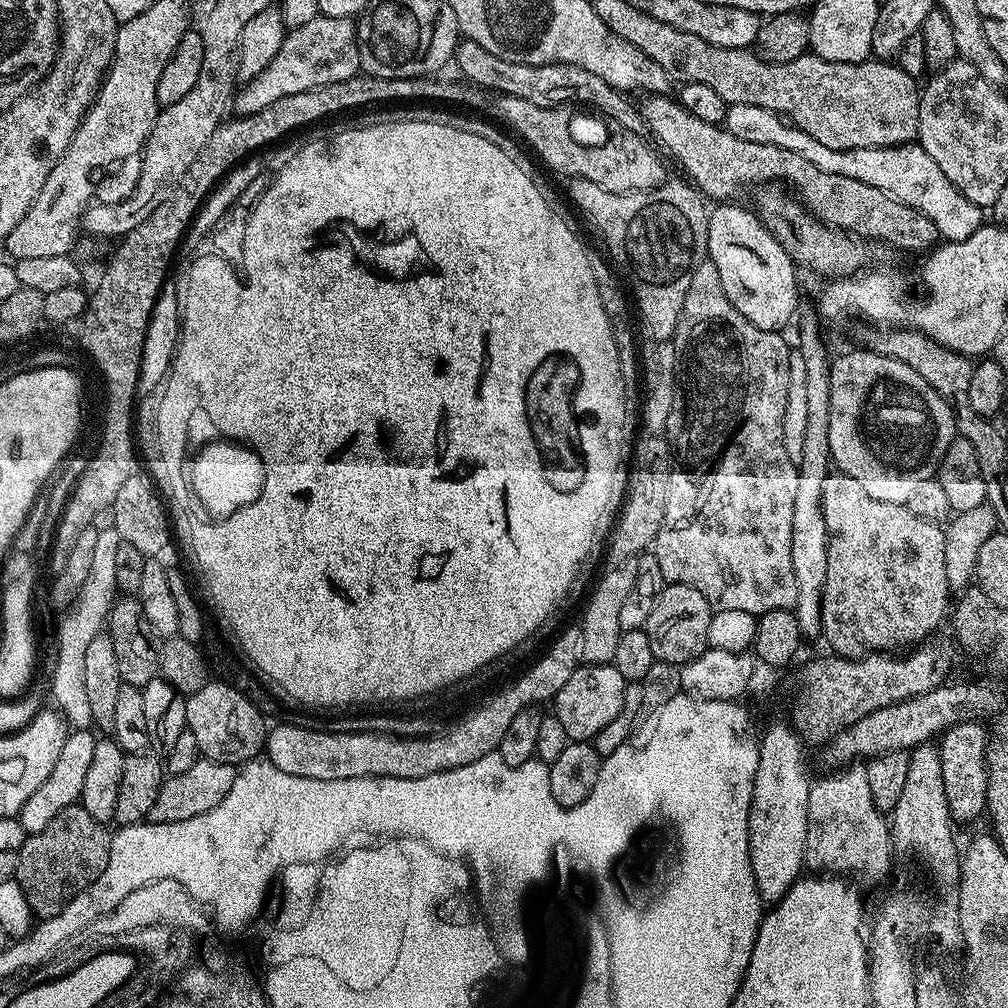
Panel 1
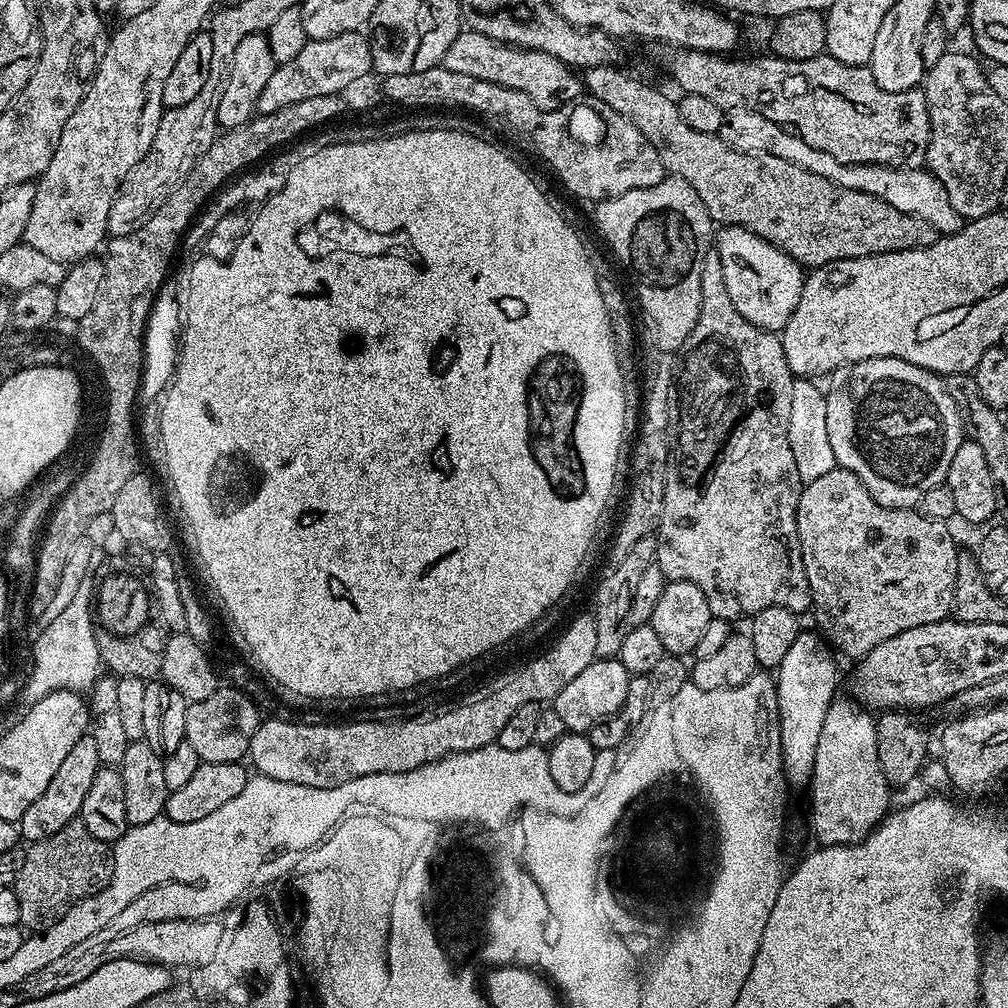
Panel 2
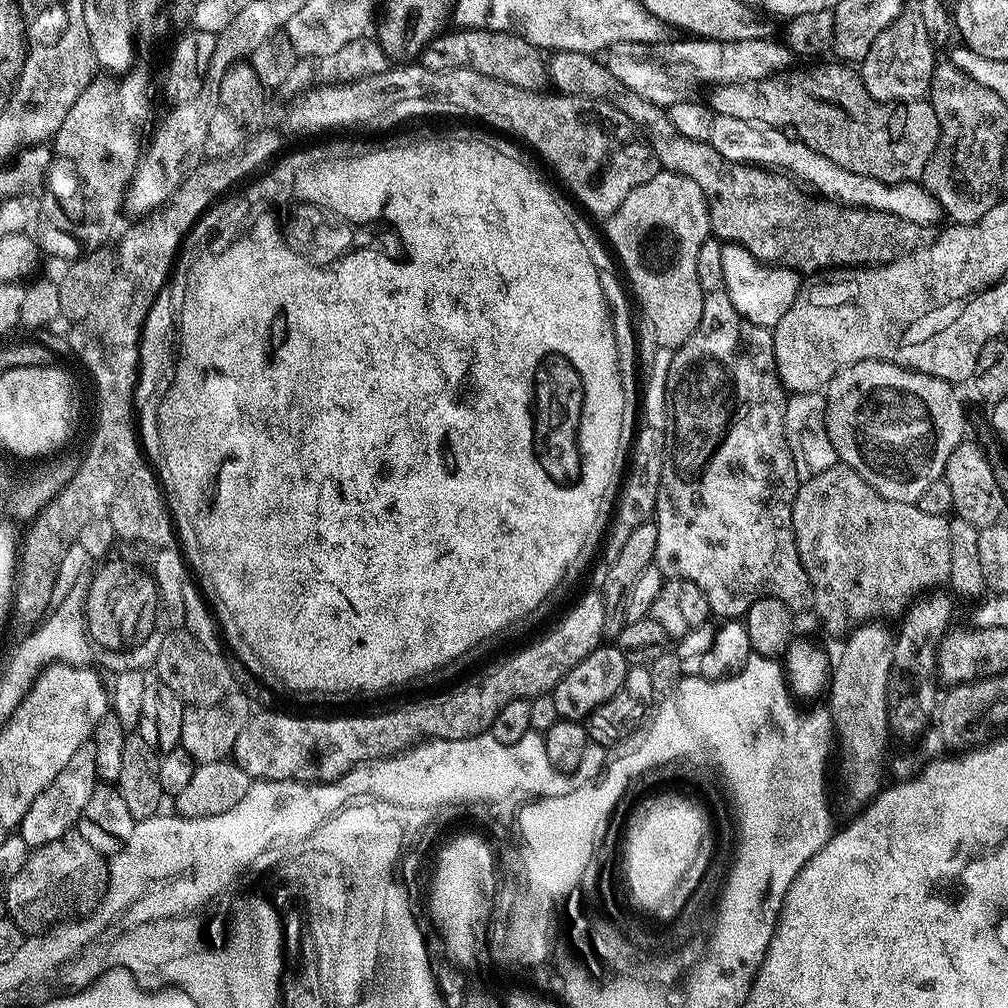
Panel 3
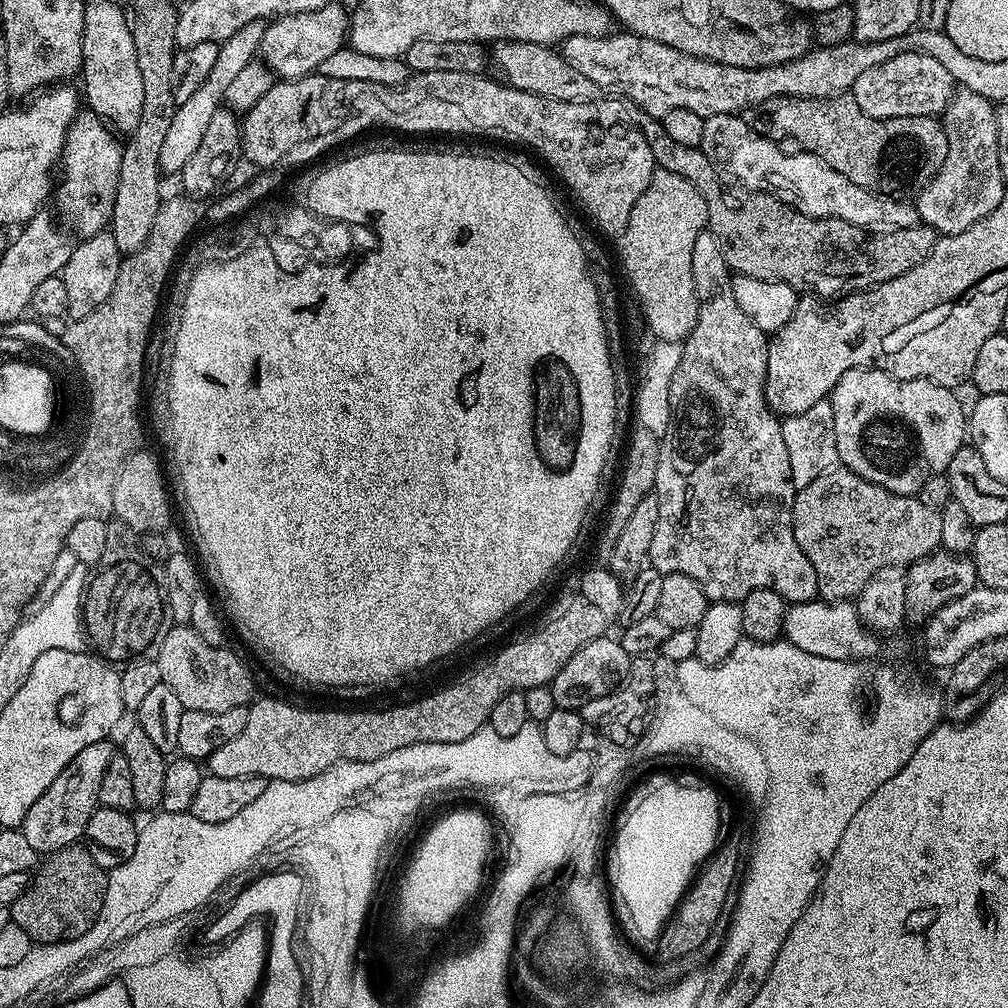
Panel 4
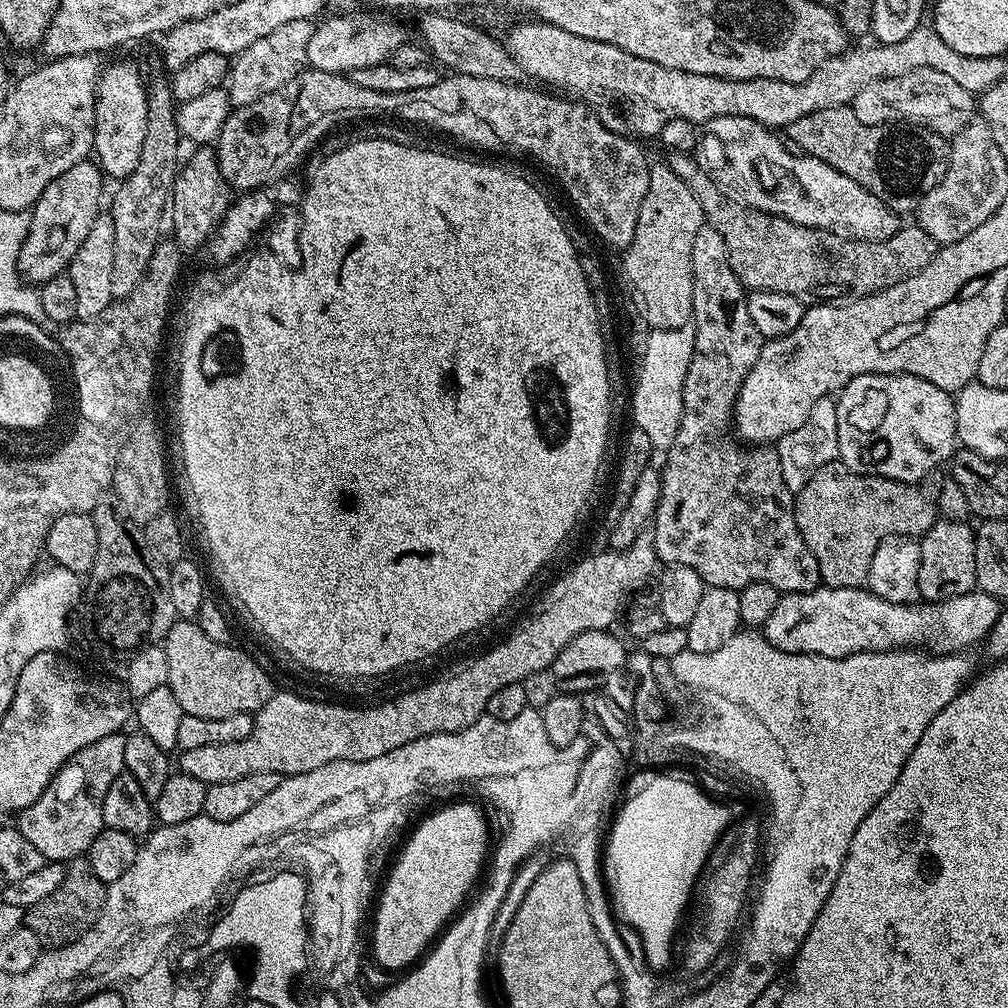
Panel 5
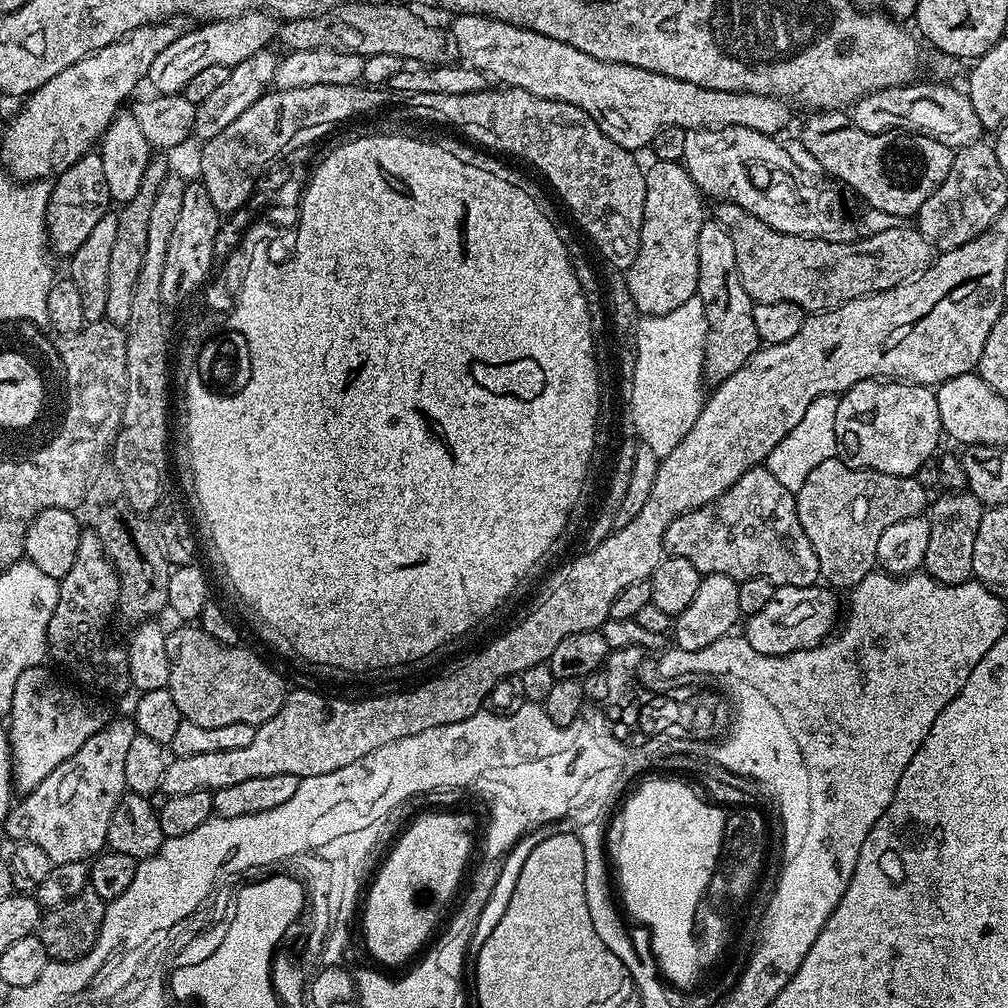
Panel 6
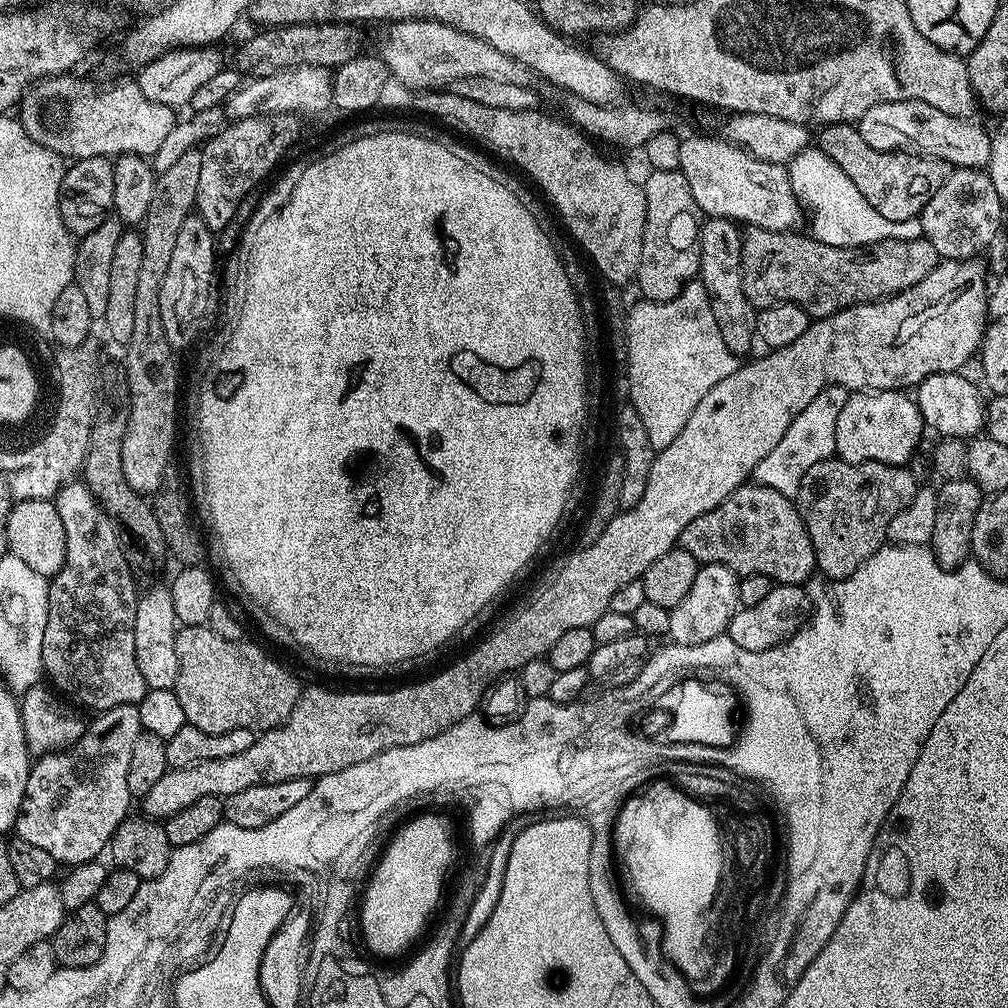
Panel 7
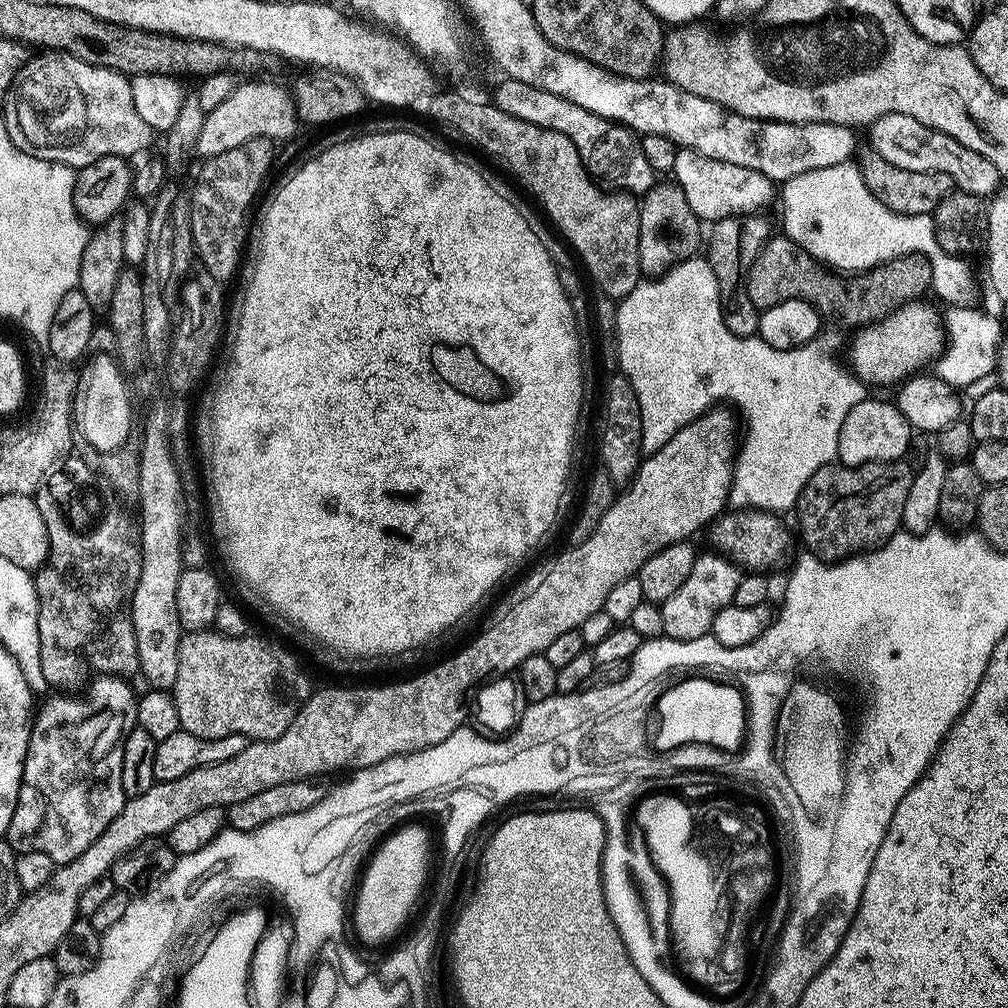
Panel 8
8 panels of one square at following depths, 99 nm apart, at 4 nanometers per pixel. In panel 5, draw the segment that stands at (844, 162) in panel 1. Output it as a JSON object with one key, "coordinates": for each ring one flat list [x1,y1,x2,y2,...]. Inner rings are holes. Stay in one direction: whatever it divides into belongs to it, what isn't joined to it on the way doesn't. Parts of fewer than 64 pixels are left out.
{"coordinates":[[723,116,706,120,698,136,698,147,695,149,694,158,715,184,735,194,748,207,756,208,760,212,768,212,771,216,781,216,807,228,833,232,845,236,847,240,878,242,890,238,902,226,901,217,893,212,890,206,886,206,882,198,874,198,874,194,858,186,854,178,846,178,846,174,838,174,834,166,826,166,826,162,818,158,788,151,782,140,780,144,776,136,779,135,775,131,765,128,764,125,750,118]]}

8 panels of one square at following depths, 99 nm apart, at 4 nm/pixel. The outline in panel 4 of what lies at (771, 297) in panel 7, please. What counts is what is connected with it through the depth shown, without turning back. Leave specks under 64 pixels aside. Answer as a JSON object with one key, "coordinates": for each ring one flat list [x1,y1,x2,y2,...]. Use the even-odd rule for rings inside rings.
{"coordinates":[[641,115,639,119,638,127,646,138,646,142,650,142,650,150,654,154,657,165,670,170,670,174,678,174,686,178,702,194,708,207,707,231,714,234,728,267,737,276,762,278,770,282,786,282,791,288,800,290,804,287,804,290,821,298,836,298,841,294,851,294,874,288,877,284,890,282,906,274,906,270,914,270,914,266,918,266,918,262,922,262,928,257,930,250,934,250,938,234,923,222,916,224,913,228,869,230,838,218,807,216,768,192,754,192,743,186,724,188,725,181,718,175,716,165,708,159,704,151,674,142,670,135,666,134,657,117]]}

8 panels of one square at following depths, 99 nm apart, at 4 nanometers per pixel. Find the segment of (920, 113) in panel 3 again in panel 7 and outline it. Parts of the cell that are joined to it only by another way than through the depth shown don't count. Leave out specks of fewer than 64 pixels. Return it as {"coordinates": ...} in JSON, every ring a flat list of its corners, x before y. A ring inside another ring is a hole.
{"coordinates":[[830,124,821,132,824,133,818,140,818,147,840,167,850,182,854,182,854,186,858,186,862,198,866,198,882,218,890,218,894,222,919,216,950,171,948,161,943,158,929,158,915,151,883,152,880,146,866,142,859,127,852,124]]}

